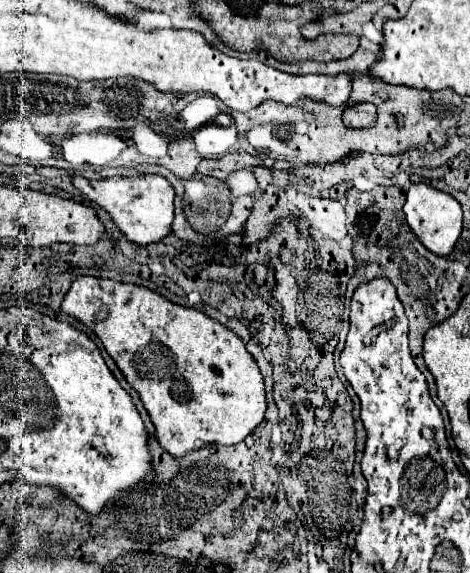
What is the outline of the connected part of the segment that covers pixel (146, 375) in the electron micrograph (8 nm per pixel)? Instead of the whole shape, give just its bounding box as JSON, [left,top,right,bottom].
[60,277,264,457]

